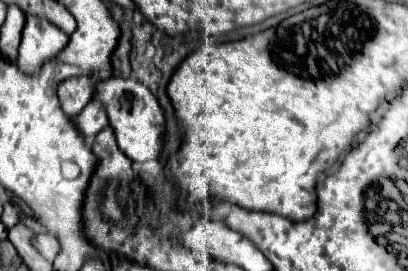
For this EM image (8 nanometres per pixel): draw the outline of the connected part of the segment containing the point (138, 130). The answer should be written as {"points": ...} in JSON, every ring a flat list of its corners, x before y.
{"points":[[109,78,97,86,97,98,105,104,109,124,115,130,117,144,125,156,135,162,159,160,165,136,165,112,153,92,135,78]]}

